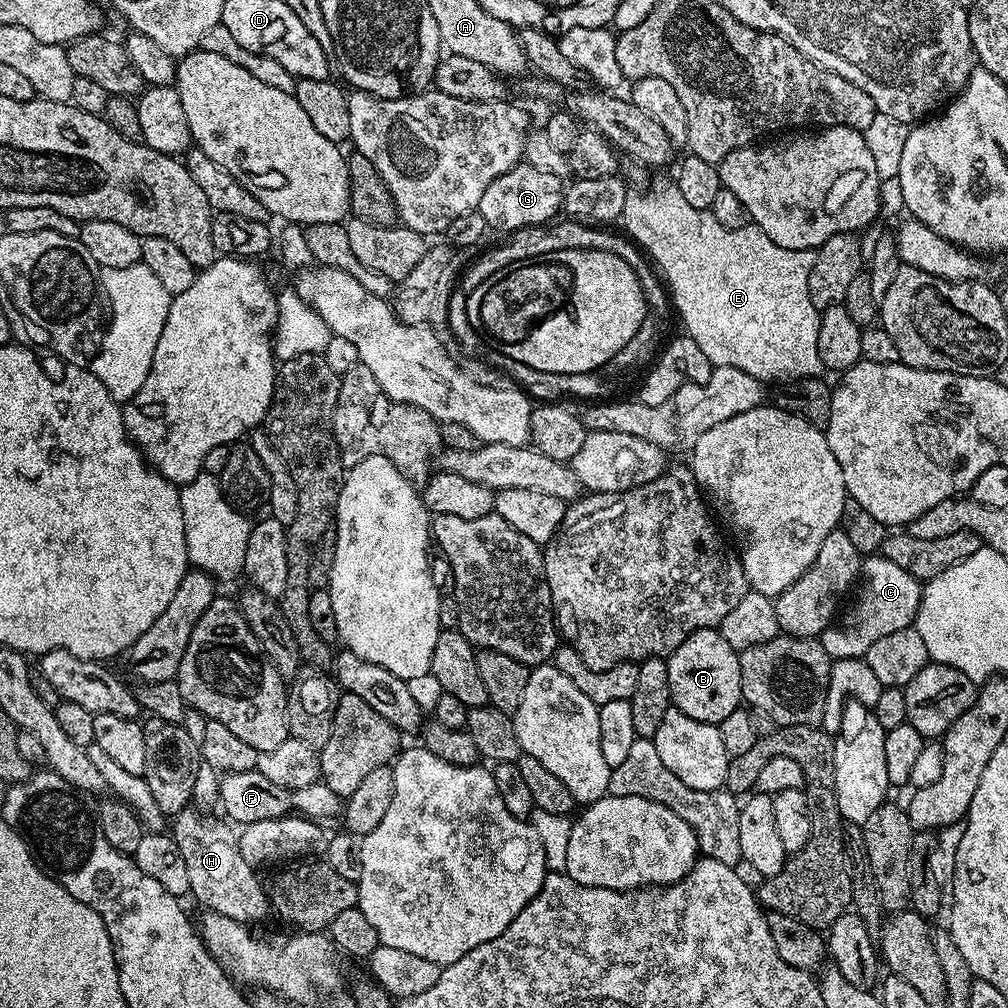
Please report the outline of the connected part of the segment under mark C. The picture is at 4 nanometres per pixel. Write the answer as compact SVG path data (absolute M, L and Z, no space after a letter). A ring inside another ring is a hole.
M882 554L869 555L862 564L862 583L859 588L852 609L845 616L843 613L818 637L826 654L833 661L862 658L870 650L870 646L878 642L878 638L886 638L886 634L894 634L894 630L915 625L922 581L914 578L914 574L907 570L902 570L902 566L890 562Z

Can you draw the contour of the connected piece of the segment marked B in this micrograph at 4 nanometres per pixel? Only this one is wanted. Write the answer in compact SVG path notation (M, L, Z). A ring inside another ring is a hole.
M699 628L691 632L667 657L668 681L672 704L682 714L694 718L698 722L706 722L719 726L734 710L741 707L742 670L740 669L740 653L722 638L716 628Z

